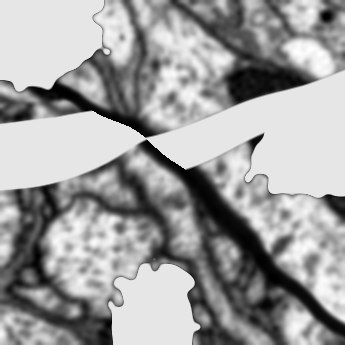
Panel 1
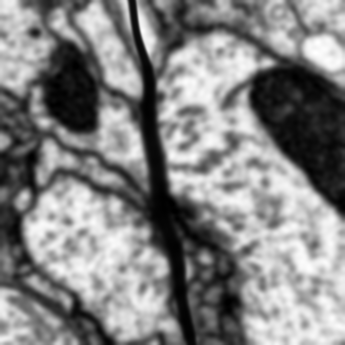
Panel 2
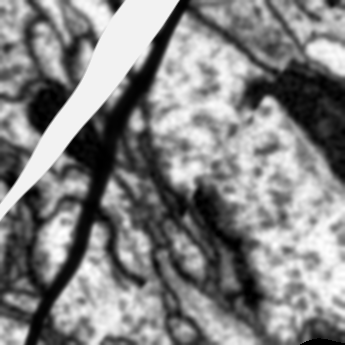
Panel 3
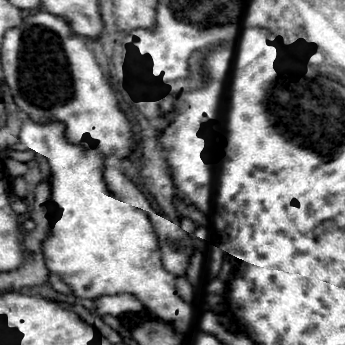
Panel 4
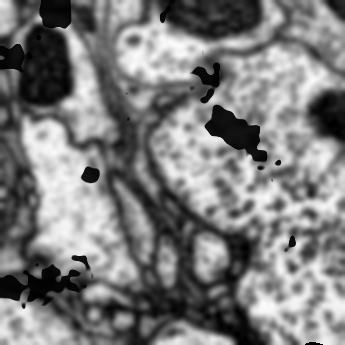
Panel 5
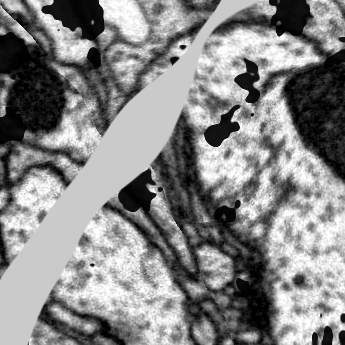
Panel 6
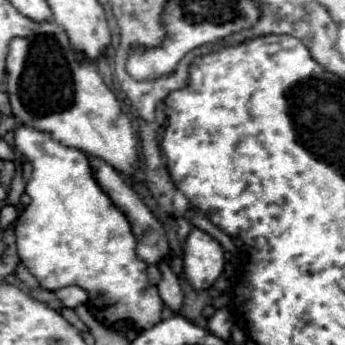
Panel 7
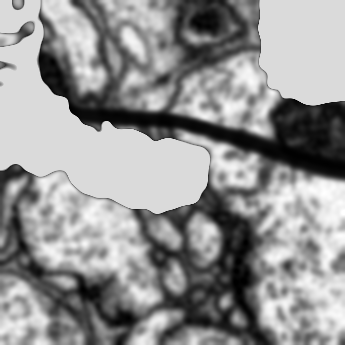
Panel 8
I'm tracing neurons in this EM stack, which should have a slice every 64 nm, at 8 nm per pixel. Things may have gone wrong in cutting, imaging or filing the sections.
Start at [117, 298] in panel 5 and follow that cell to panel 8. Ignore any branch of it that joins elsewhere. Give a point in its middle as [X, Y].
[65, 283]

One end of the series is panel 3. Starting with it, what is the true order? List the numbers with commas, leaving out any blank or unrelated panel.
3, 1, 2, 6, 8, 7, 4, 5

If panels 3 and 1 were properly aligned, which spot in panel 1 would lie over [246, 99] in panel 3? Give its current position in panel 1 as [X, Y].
[217, 86]

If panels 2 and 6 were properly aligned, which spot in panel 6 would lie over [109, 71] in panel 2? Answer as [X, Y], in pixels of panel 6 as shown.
[63, 54]

